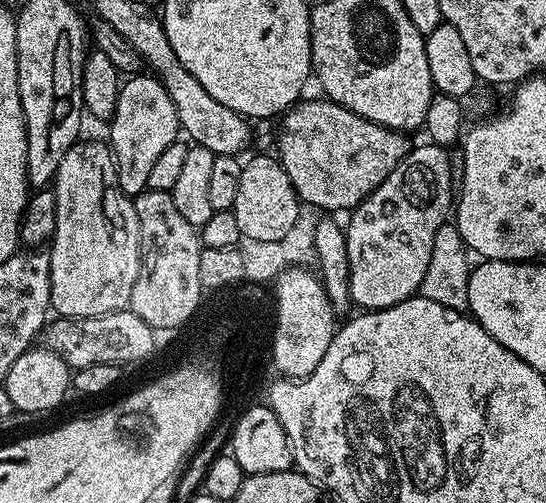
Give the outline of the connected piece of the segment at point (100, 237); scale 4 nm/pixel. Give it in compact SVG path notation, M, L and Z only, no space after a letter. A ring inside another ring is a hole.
M76 140L75 146L65 151L65 159L61 159L61 167L57 167L57 175L53 182L55 198L57 199L57 223L55 234L49 242L51 254L51 308L60 318L74 319L77 317L96 317L106 313L116 313L119 309L127 309L133 295L133 283L137 283L137 271L141 267L141 235L137 223L137 211L132 198L121 191L119 180L115 174L115 155L111 151L110 144L99 141Z

